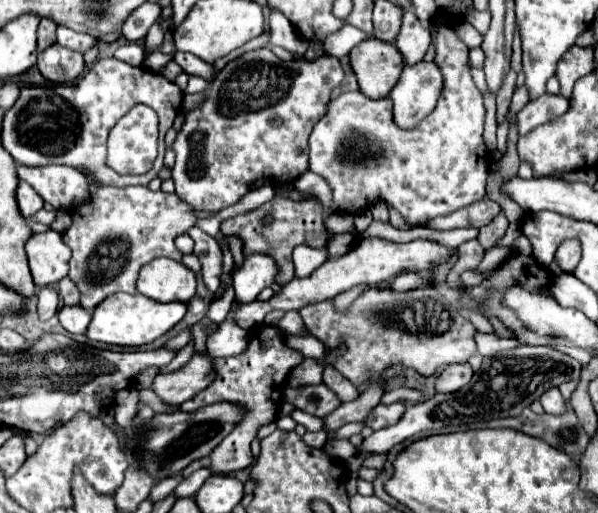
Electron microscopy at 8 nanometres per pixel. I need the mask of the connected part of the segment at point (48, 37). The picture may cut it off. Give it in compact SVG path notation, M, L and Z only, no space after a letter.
M42 19L38 25L38 51L56 43L56 23L50 19Z

